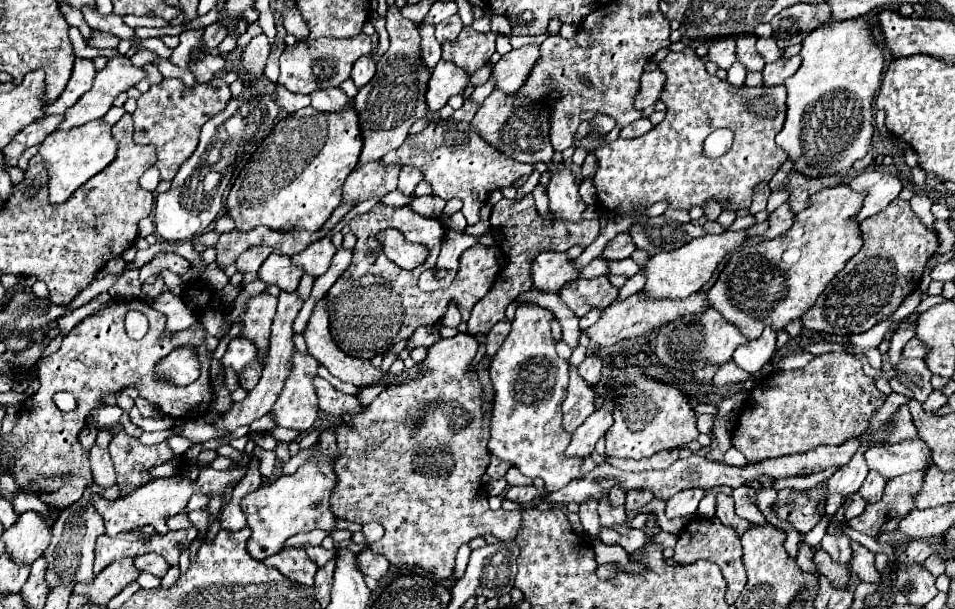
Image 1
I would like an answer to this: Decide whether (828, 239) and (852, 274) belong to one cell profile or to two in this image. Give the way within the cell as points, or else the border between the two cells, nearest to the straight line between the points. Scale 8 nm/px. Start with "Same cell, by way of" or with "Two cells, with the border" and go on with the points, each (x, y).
Two cells, with the border (810, 309), (815, 305), (825, 287), (833, 280), (833, 277), (839, 271), (842, 271), (847, 261), (861, 250), (863, 238), (859, 224)

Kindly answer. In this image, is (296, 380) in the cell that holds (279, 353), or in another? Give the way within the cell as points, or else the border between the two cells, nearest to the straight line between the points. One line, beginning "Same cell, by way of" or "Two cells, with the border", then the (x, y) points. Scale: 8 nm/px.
Two cells, with the border (270, 414), (289, 374), (290, 360), (296, 348)

